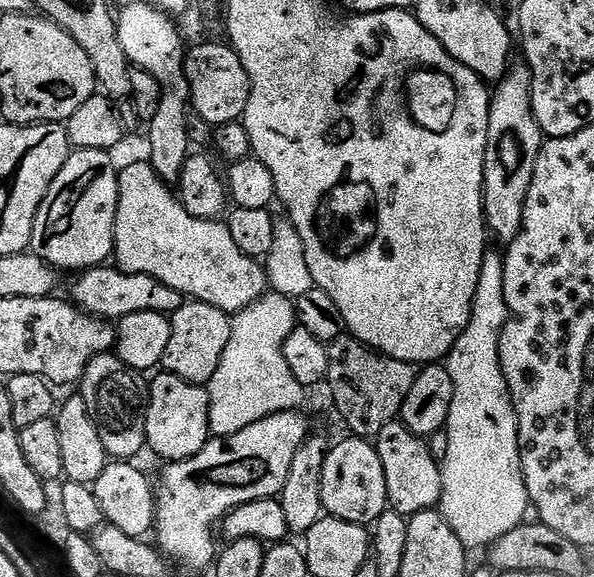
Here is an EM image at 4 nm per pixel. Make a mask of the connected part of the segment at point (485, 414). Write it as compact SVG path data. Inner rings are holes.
M487 251L486 257L482 259L480 266L480 282L474 284L474 297L472 298L472 314L464 326L464 330L459 332L456 342L450 347L449 356L445 357L444 366L452 378L452 402L450 403L450 413L446 419L444 437L446 436L446 457L443 455L440 460L442 469L442 498L440 501L440 511L442 517L452 526L452 534L460 538L460 542L467 550L474 548L489 549L491 544L504 538L508 530L516 530L527 519L526 511L531 511L532 505L528 498L528 490L524 486L524 474L520 466L520 454L518 453L518 415L514 412L514 404L510 400L510 391L508 382L504 378L504 370L500 366L500 334L503 326L506 325L506 319L510 317L508 306L504 302L504 256L501 251Z

